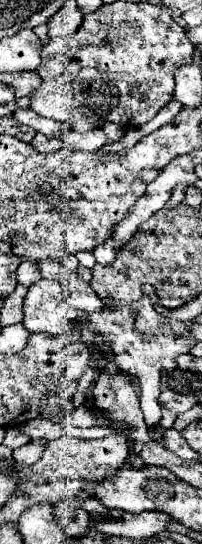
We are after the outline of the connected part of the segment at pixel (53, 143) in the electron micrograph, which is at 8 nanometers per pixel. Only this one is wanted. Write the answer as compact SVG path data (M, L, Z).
M37 133L37 135L33 137L31 145L33 145L37 151L41 151L41 153L53 153L53 151L59 151L59 149L65 147L65 143L63 143L61 139L49 139L49 137L45 137L43 133Z

